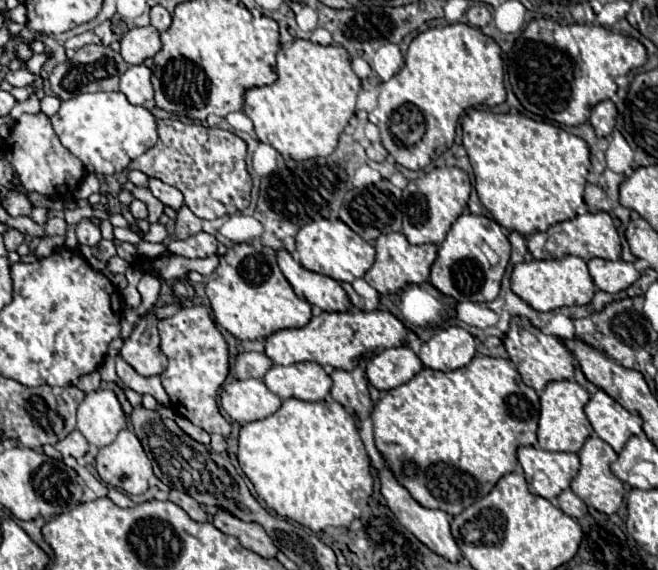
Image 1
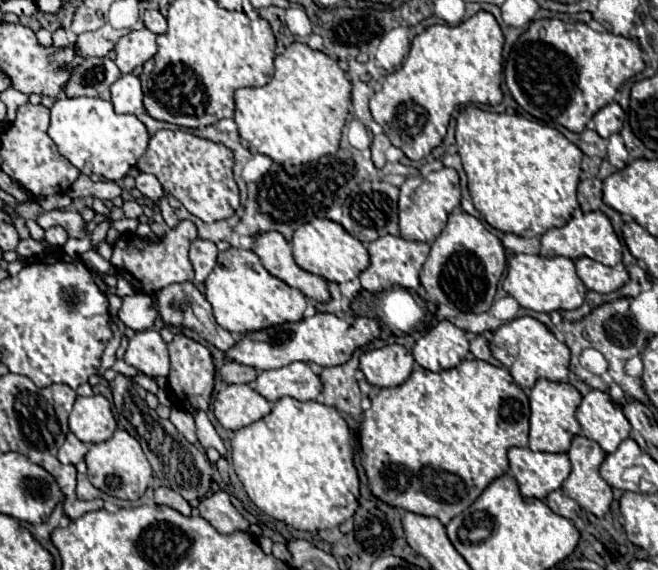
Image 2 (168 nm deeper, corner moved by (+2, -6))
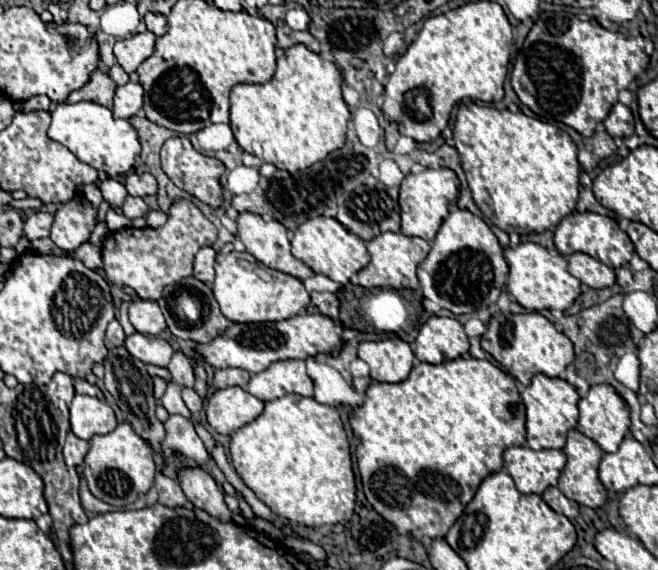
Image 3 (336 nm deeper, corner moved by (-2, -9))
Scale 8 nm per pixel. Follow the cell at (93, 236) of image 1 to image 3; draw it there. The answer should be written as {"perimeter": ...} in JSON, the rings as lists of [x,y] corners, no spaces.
{"perimeter":[[[34,212],[28,216],[26,224],[24,224],[24,232],[30,240],[36,240],[36,238],[46,238],[50,236],[50,228],[52,228],[52,214],[48,212]]]}

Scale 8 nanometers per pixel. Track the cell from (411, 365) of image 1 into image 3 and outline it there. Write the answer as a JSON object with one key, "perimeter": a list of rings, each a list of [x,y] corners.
{"perimeter":[[[400,338],[362,342],[358,346],[358,358],[370,366],[370,378],[376,382],[404,382],[414,366],[414,354]]]}

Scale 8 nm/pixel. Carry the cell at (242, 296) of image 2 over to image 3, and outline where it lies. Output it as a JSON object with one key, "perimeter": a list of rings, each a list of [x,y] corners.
{"perimeter":[[[230,252],[226,256],[218,254],[216,280],[212,292],[220,304],[220,312],[230,322],[240,324],[280,322],[284,318],[292,318],[304,312],[306,306],[310,304],[310,294],[306,292],[304,284],[298,278],[256,262],[254,256],[248,252]]]}

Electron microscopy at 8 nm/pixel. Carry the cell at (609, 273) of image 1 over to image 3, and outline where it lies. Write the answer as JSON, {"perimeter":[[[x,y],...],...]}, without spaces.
{"perimeter":[[[576,252],[568,258],[568,272],[590,288],[608,288],[612,282],[616,282],[612,268],[582,252]]]}

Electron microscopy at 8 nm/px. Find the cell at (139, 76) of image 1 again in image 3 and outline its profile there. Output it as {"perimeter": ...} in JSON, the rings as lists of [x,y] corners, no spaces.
{"perimeter":[[[128,82],[124,86],[118,86],[116,96],[114,96],[114,106],[112,106],[114,118],[134,116],[142,108],[142,96],[144,96],[144,90],[136,82]]]}

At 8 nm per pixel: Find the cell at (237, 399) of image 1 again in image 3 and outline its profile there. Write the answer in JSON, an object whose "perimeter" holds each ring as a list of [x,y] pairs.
{"perimeter":[[[232,386],[216,390],[208,398],[208,424],[220,434],[232,434],[238,428],[256,420],[264,410],[264,402],[254,398],[244,388]]]}

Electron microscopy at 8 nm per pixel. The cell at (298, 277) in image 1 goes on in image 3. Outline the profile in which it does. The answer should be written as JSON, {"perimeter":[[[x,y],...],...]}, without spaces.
{"perimeter":[[[244,212],[238,216],[238,238],[246,250],[268,268],[280,270],[298,280],[314,276],[304,262],[292,256],[288,230],[280,222]]]}

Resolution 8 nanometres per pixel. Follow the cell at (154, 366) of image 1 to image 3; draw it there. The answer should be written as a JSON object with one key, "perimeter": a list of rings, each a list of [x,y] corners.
{"perimeter":[[[134,332],[130,338],[126,338],[126,350],[144,364],[154,364],[154,366],[168,366],[174,352],[166,340],[148,338],[140,332]]]}

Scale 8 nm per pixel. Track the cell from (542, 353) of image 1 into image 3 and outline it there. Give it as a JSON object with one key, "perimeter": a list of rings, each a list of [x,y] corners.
{"perimeter":[[[540,312],[492,316],[492,320],[488,322],[488,330],[482,336],[482,348],[492,354],[494,360],[502,364],[508,374],[512,374],[524,386],[532,382],[534,374],[544,374],[550,378],[564,376],[566,366],[574,360],[572,342],[562,332],[558,332],[554,324]]]}

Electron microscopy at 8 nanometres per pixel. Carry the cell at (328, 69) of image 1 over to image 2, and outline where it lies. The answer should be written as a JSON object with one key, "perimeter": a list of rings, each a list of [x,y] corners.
{"perimeter":[[[292,43],[274,59],[276,73],[264,87],[236,91],[234,121],[252,153],[268,155],[280,165],[304,165],[336,153],[350,111],[350,81],[340,65],[304,43]]]}

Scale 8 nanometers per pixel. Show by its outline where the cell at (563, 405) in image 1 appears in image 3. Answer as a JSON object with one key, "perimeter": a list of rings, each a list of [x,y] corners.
{"perimeter":[[[536,374],[532,378],[532,384],[522,392],[522,400],[526,404],[528,446],[532,450],[540,450],[540,448],[562,450],[566,446],[568,430],[574,430],[578,424],[580,396],[578,396],[576,388],[562,378],[548,378],[544,374]]]}

